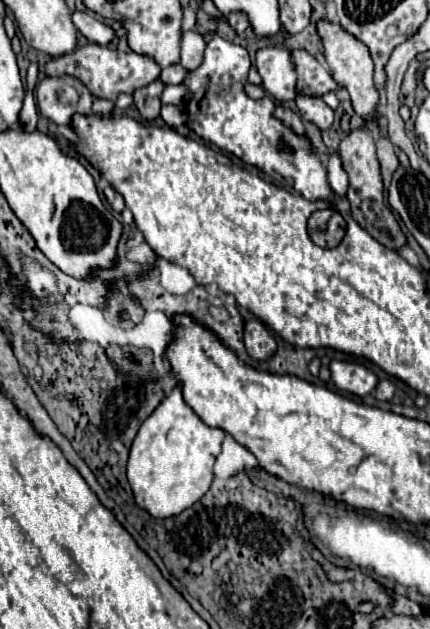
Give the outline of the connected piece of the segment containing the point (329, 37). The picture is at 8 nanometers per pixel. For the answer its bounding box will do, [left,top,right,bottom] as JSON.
[317,19,379,119]

